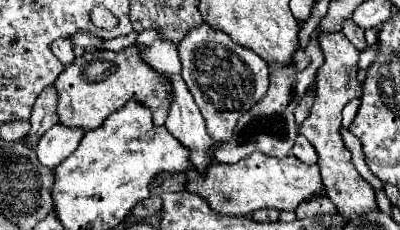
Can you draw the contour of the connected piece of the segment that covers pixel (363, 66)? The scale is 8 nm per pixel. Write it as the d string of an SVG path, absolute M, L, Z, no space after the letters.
M378 43L362 51L359 56L358 70L366 70L379 54Z

